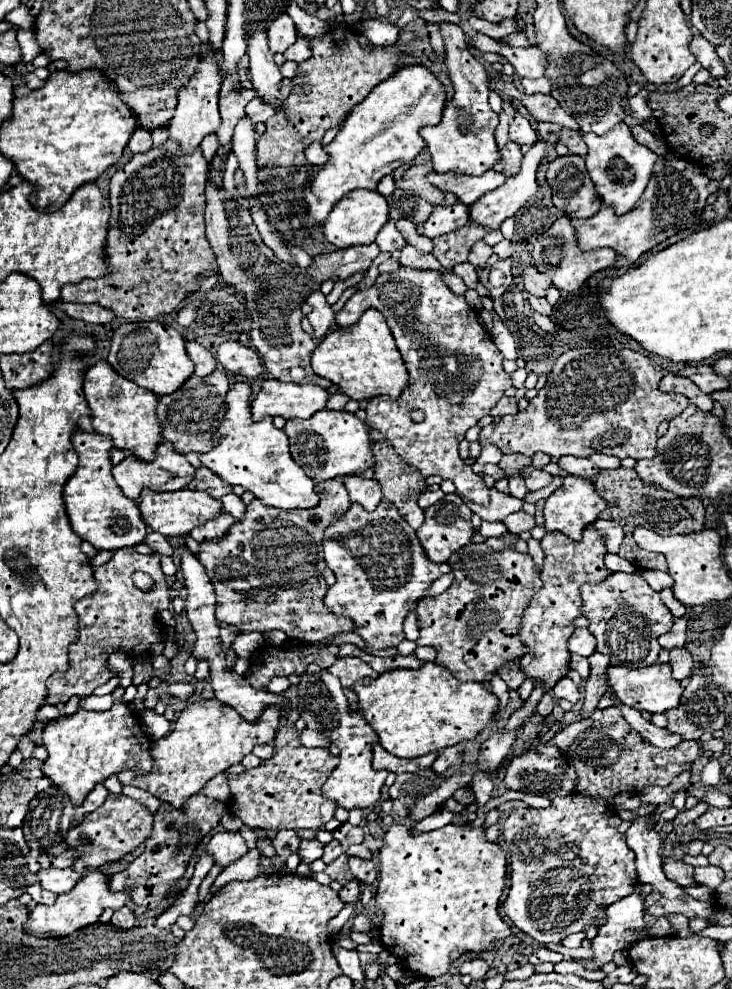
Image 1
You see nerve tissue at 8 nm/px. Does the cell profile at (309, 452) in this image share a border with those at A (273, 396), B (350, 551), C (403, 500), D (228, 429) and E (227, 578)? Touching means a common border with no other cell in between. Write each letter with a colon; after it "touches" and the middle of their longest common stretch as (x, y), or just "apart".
A: touches (306, 418)
B: apart
C: touches (372, 454)
D: touches (293, 458)
E: touches (328, 480)

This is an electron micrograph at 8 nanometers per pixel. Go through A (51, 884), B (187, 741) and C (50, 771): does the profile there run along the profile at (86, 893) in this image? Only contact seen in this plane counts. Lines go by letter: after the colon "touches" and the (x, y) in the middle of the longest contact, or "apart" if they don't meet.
A: touches (72, 888)
B: apart
C: apart

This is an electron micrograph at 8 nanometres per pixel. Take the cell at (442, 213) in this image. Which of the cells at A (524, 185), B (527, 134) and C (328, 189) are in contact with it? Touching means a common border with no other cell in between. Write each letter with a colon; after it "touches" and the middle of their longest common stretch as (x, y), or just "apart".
A: touches (468, 213)
B: apart
C: apart

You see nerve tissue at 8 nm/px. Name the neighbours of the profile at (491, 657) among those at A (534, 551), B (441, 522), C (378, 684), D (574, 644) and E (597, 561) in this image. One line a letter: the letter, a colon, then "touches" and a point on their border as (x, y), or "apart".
A: touches (533, 560)
B: touches (458, 550)
C: touches (455, 676)
D: apart
E: touches (523, 613)

